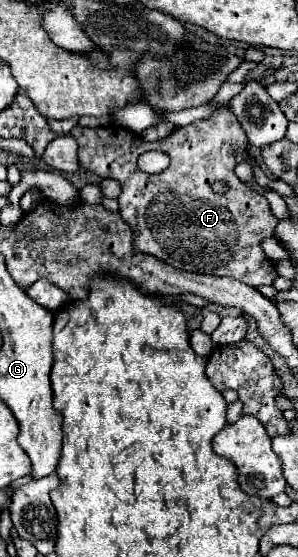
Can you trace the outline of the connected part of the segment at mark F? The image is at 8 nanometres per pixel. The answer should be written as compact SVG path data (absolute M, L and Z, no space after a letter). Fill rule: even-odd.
M228 106L218 108L210 118L198 120L190 126L176 130L172 136L160 142L146 142L136 132L122 128L122 126L100 126L100 128L82 128L74 126L70 136L78 142L78 160L84 170L98 174L100 178L118 180L122 192L118 196L122 220L132 228L134 236L134 250L142 254L150 254L174 268L182 268L188 272L202 272L214 276L228 276L240 280L248 286L262 286L272 284L278 276L274 270L272 260L262 252L260 242L274 232L276 216L272 214L268 200L258 194L256 190L248 188L240 182L234 174L236 160L232 156L232 148L244 150L248 140L238 124L236 116L230 112ZM158 150L170 156L170 166L162 174L144 174L138 170L136 160L142 152ZM214 182L224 182L228 190L224 194L216 194L212 190Z

